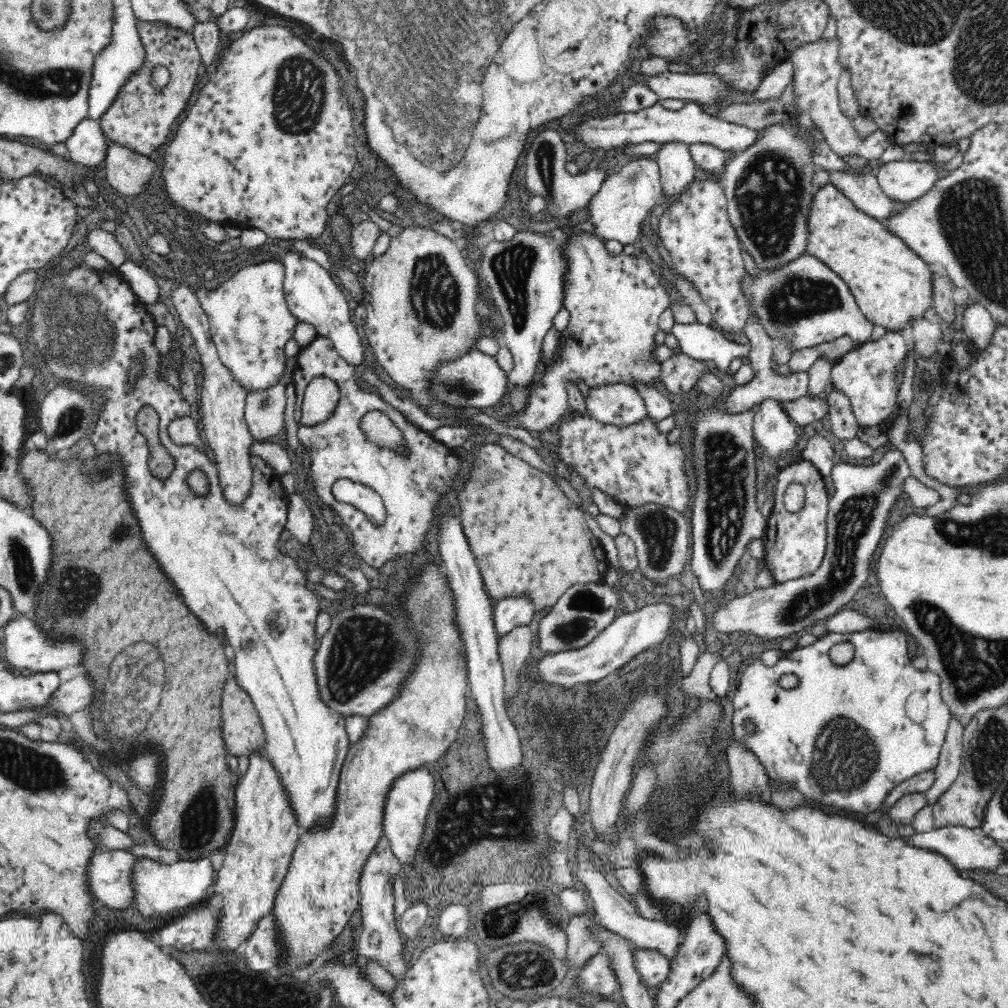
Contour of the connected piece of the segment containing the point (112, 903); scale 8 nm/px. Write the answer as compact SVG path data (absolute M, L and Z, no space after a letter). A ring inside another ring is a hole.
M98 849L88 869L88 882L95 900L118 910L136 906L133 868L141 858L125 850Z

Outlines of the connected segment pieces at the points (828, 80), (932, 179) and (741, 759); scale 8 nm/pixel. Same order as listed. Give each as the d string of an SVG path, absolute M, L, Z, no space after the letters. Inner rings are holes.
M822 36L814 42L806 42L796 46L790 54L788 60L793 64L793 74L795 74L795 97L799 106L801 116L815 122L815 125L823 132L825 142L840 157L860 157L868 161L880 159L887 146L894 140L887 133L877 129L867 138L860 138L856 132L852 119L845 117L838 105L838 91L836 84L843 71L843 66L839 61L839 38L825 40Z
M901 161L884 163L877 182L890 199L906 203L918 201L932 191L938 182L938 166L925 162Z
M729 742L727 747L730 784L736 796L758 794L762 802L770 804L770 784L764 766L758 763L756 755L744 749L740 743Z

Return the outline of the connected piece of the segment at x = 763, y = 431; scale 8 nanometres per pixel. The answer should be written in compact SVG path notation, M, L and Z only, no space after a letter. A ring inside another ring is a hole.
M766 398L758 404L753 418L753 440L770 458L786 455L794 446L798 432L789 405L775 398Z

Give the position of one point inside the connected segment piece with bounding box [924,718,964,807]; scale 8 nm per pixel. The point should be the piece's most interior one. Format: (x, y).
(950, 759)

